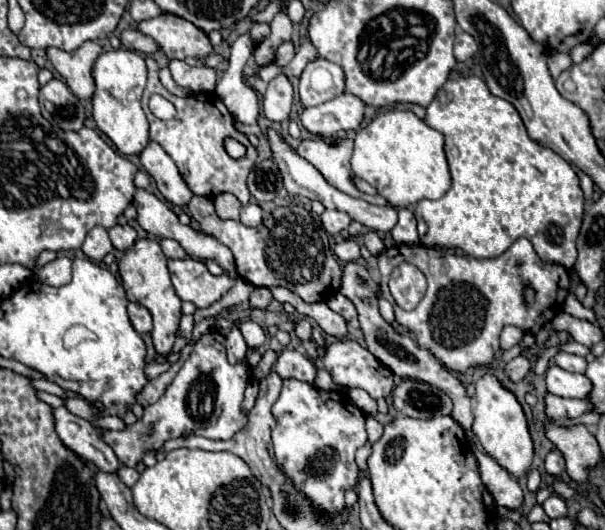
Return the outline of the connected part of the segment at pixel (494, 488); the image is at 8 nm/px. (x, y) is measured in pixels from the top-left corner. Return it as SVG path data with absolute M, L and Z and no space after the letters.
M471 444L473 454L479 464L479 474L491 496L495 498L497 506L507 506L511 510L521 508L523 504L523 490L521 486L493 460L489 458L483 450L477 450L475 444Z

